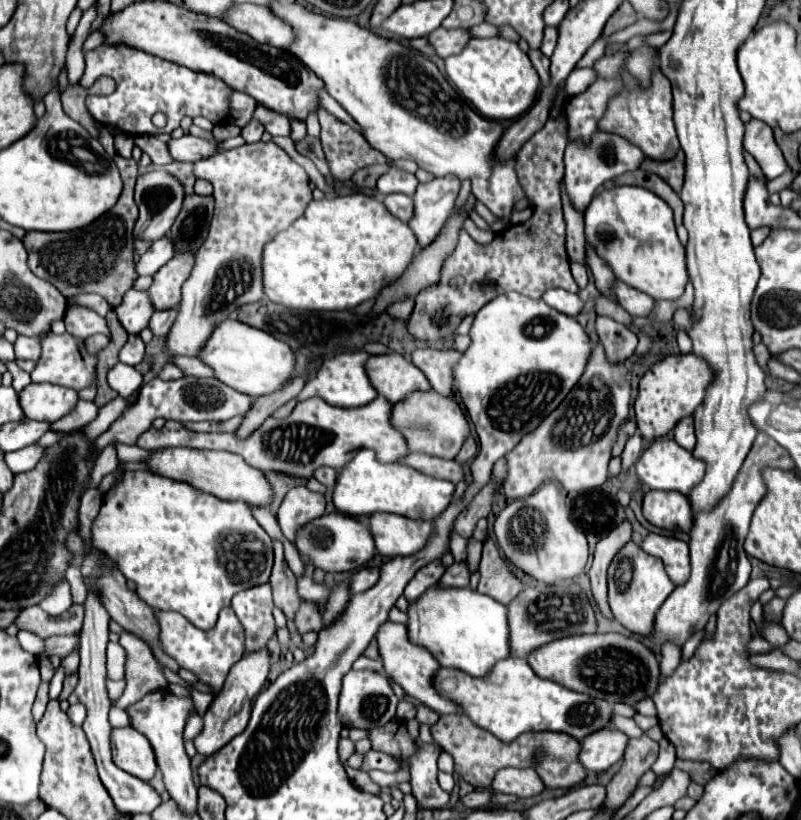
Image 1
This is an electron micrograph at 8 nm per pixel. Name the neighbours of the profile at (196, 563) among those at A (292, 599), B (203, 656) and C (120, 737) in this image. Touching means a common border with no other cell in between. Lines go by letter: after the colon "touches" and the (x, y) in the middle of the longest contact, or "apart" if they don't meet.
A: touches (273, 561)
B: touches (190, 621)
C: apart

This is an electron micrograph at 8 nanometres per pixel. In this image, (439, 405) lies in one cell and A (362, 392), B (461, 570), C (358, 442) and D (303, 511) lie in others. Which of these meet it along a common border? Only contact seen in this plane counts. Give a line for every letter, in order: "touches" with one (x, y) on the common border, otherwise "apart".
A: apart
B: apart
C: touches (397, 429)
D: apart

